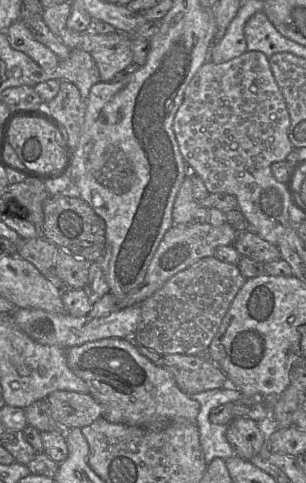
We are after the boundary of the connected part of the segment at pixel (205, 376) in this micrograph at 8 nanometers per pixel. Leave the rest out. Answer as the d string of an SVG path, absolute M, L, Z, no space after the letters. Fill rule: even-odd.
M166 355L163 356L163 365L173 375L178 387L187 395L226 386L227 376L206 356Z

